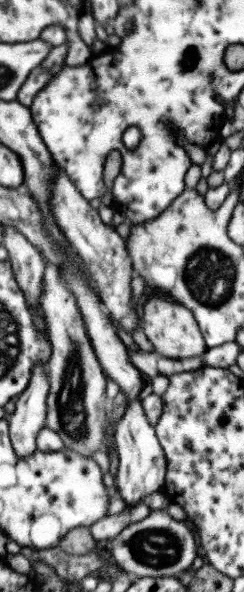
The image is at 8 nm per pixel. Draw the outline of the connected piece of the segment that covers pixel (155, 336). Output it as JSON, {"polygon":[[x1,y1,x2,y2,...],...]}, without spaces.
{"polygon":[[151,294,144,304,140,318,142,319,141,328,145,336,155,347,156,353,165,358,175,360,194,358,206,353,208,349,192,311,166,296]]}

